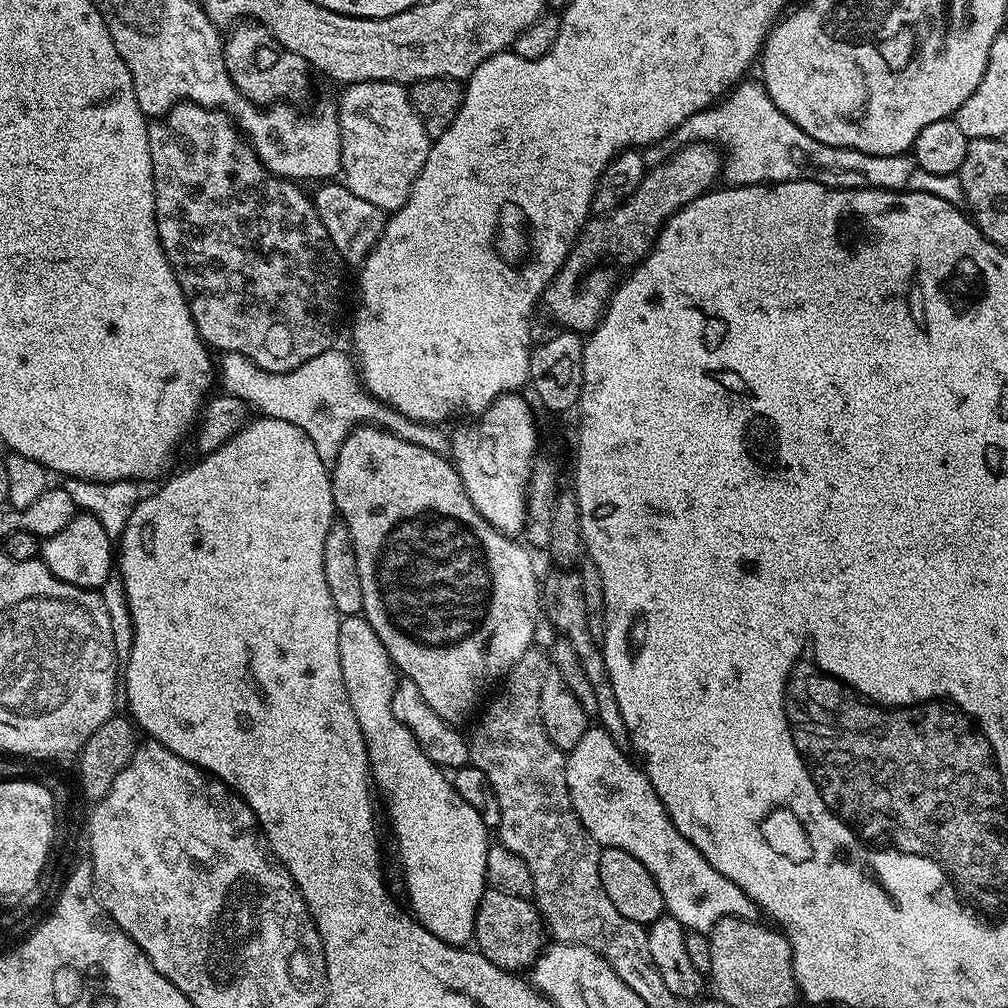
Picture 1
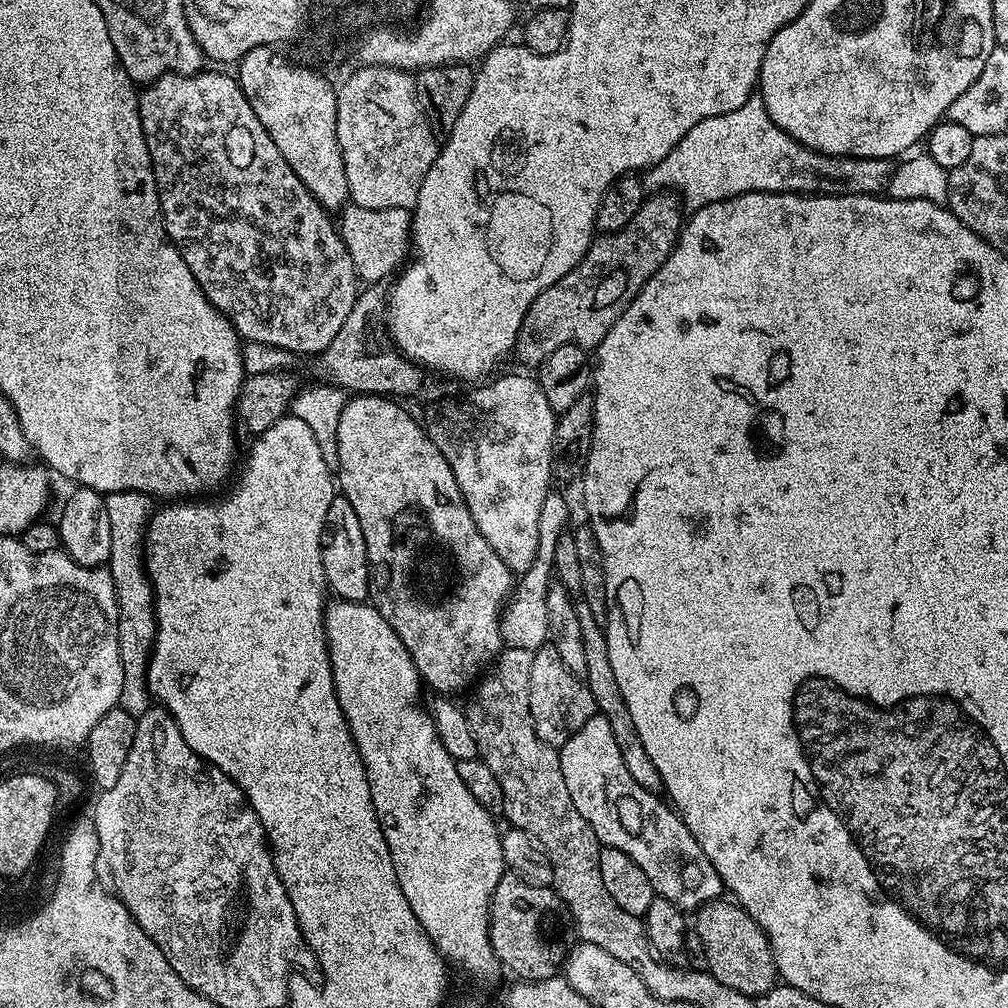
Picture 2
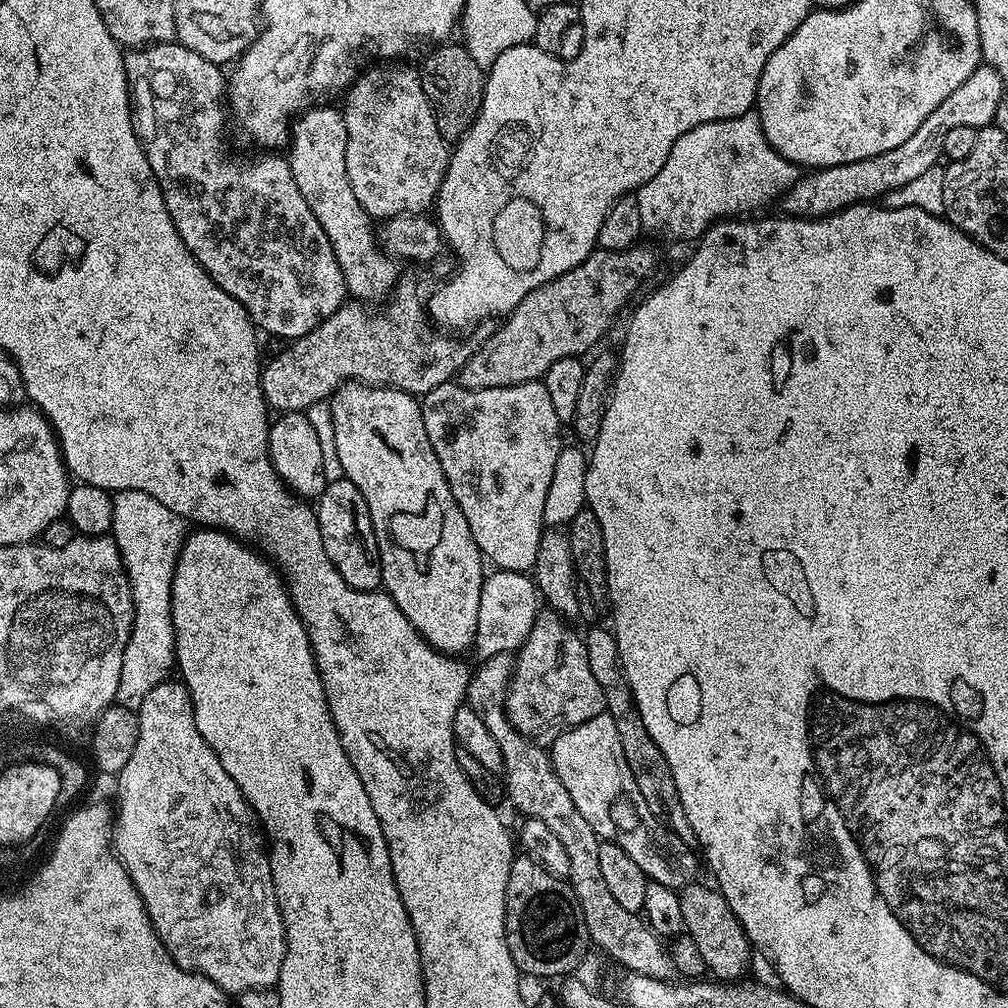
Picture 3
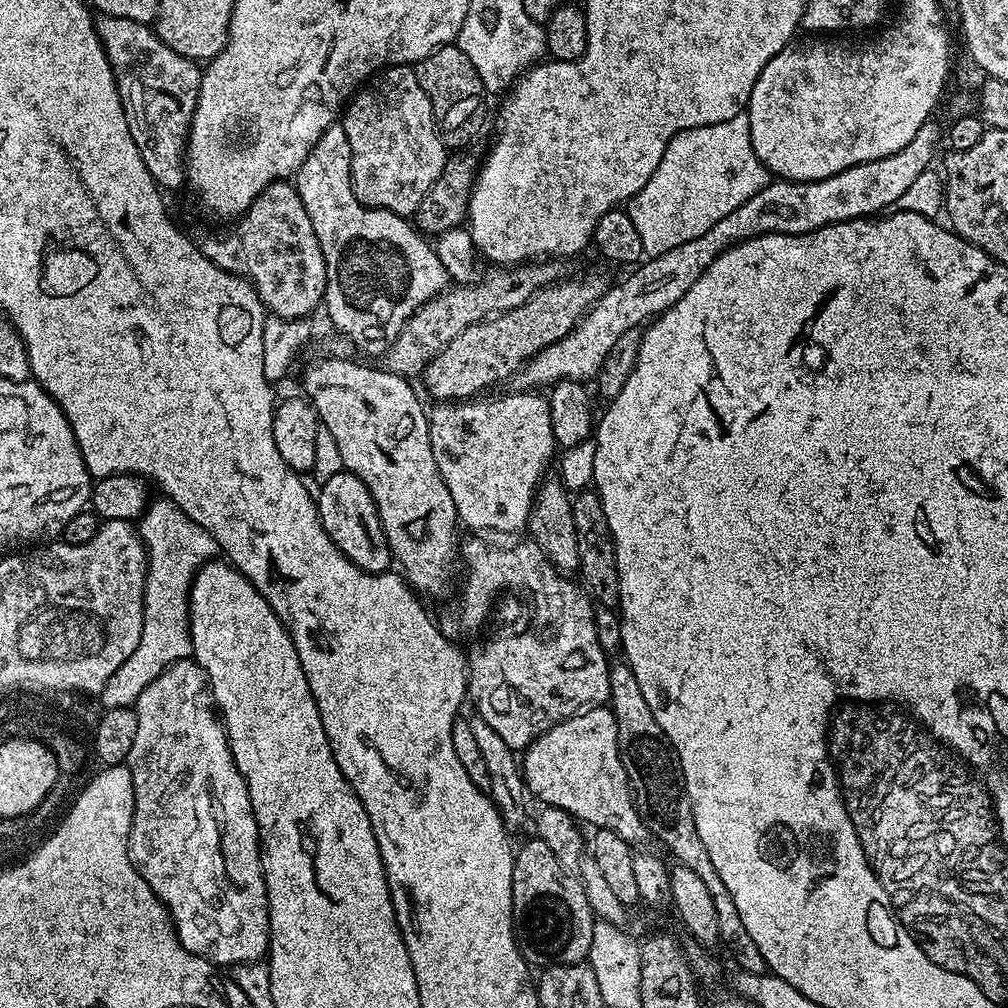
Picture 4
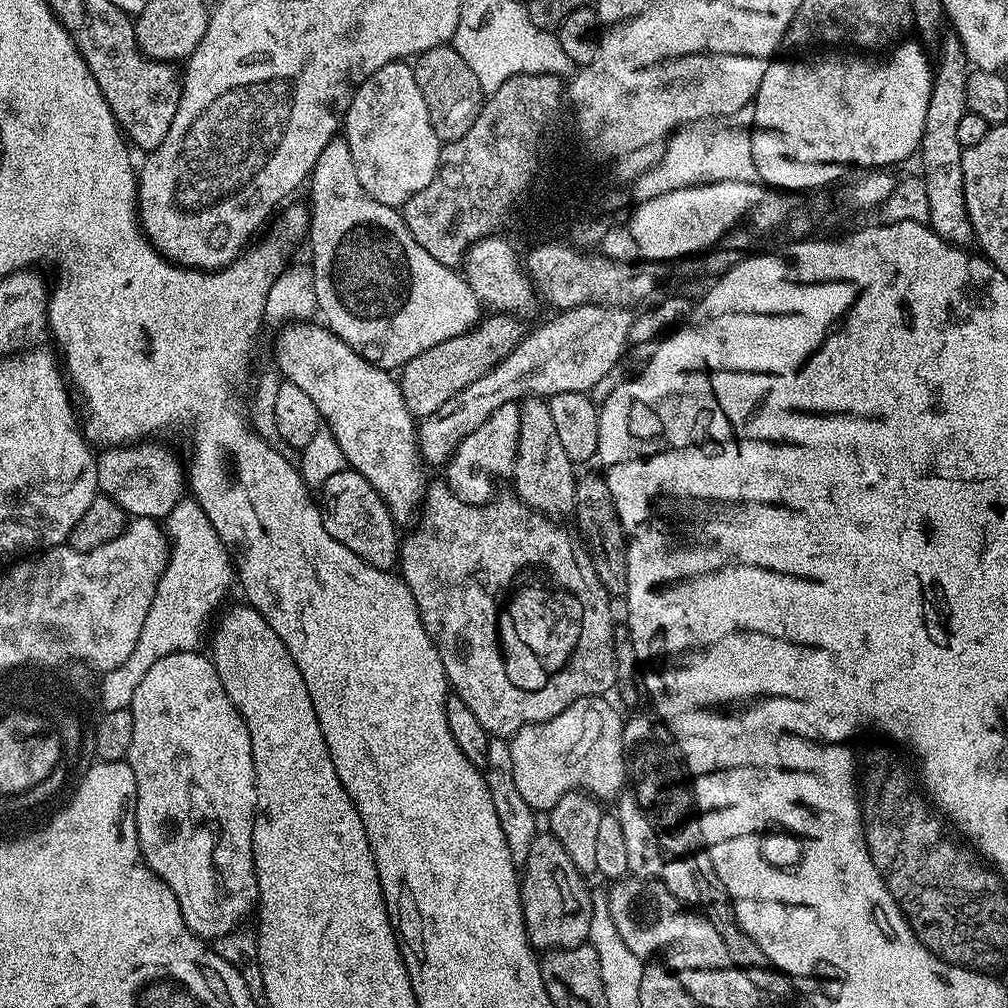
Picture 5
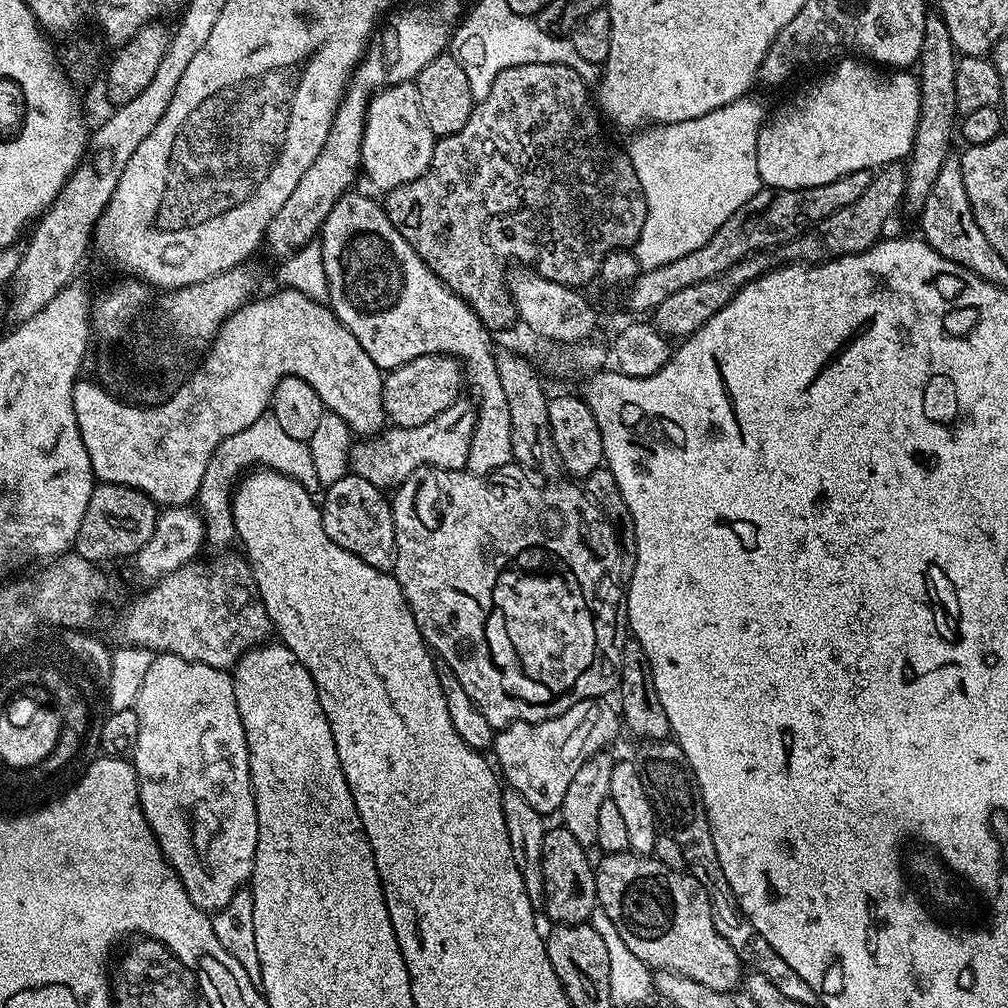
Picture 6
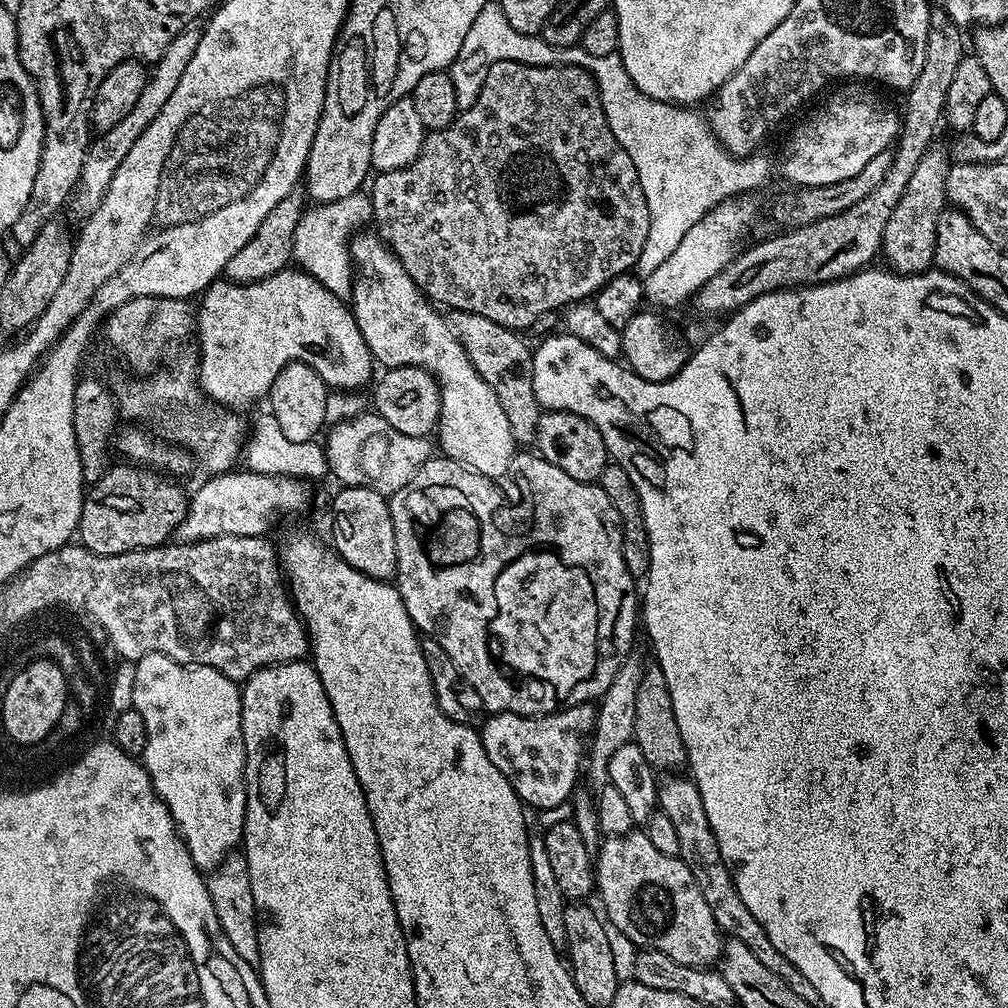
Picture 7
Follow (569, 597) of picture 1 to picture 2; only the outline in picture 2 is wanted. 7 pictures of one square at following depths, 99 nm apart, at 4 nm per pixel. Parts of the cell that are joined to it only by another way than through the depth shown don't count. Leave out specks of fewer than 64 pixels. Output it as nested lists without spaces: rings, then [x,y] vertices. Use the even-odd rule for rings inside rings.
[[[582,602],[577,603],[576,613],[582,626],[582,642],[586,646],[586,674],[582,679],[590,694],[594,694],[596,711],[606,718],[606,722],[610,722],[610,730],[614,730],[614,742],[618,742],[618,750],[622,750],[622,762],[626,762],[626,770],[630,770],[630,775],[643,788],[659,793],[662,788],[660,775],[654,762],[650,762],[650,754],[646,754],[646,746],[642,746],[642,738],[638,738],[638,730],[634,730],[634,718],[630,718],[630,710],[626,710],[622,690],[618,690],[618,681],[614,679],[614,670],[610,666],[610,650],[601,621],[596,620],[594,614],[590,614],[590,606]]]

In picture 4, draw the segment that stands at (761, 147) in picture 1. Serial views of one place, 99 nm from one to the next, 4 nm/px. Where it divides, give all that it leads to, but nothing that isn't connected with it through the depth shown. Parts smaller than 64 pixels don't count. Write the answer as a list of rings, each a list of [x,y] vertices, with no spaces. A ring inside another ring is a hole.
[[[747,111],[726,122],[687,128],[666,146],[658,170],[638,194],[627,201],[630,222],[642,237],[645,253],[659,254],[706,234],[730,210],[738,210],[770,182],[770,173],[754,154]]]

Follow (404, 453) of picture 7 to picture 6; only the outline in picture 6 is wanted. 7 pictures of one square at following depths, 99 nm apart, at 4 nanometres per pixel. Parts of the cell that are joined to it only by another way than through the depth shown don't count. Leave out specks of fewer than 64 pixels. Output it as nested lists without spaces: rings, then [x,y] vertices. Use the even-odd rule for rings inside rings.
[[[467,399],[456,400],[446,410],[442,410],[442,414],[430,418],[430,422],[422,422],[422,426],[392,426],[375,438],[357,439],[348,450],[348,467],[351,475],[366,478],[366,482],[378,489],[392,490],[410,474],[425,466],[449,468],[455,472],[467,469],[478,415],[477,405],[471,399]]]

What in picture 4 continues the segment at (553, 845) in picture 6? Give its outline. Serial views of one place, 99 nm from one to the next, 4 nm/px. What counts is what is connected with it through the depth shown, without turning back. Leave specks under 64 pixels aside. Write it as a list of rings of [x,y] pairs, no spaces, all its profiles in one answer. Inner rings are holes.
[[[531,838],[524,845],[515,849],[512,858],[512,931],[516,934],[516,944],[520,948],[520,952],[524,955],[525,960],[529,965],[547,966],[550,964],[579,964],[587,961],[588,951],[590,950],[591,938],[594,935],[594,917],[592,914],[592,907],[584,893],[584,885],[580,883],[579,879],[573,873],[560,865],[558,858],[554,858],[554,850],[550,850],[550,846],[546,846],[546,842],[542,842],[538,838]]]

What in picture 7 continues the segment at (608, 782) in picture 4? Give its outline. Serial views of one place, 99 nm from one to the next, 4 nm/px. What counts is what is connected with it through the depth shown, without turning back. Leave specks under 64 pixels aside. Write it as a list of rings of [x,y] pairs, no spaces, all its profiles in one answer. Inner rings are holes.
[[[591,703],[564,706],[539,716],[494,712],[487,717],[484,728],[479,729],[480,741],[490,762],[502,770],[529,809],[556,808],[577,787],[576,775],[582,772],[586,741],[595,729],[596,714],[597,709]]]

